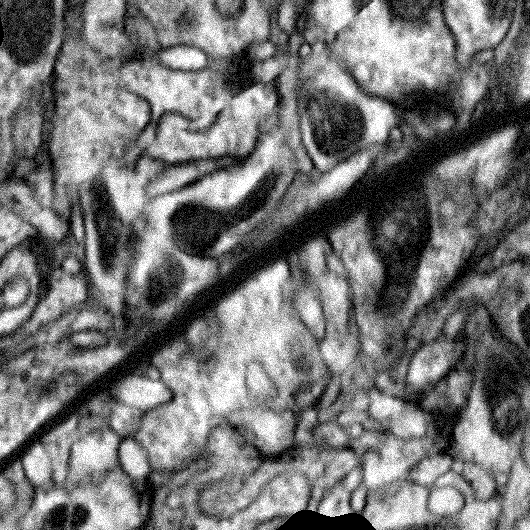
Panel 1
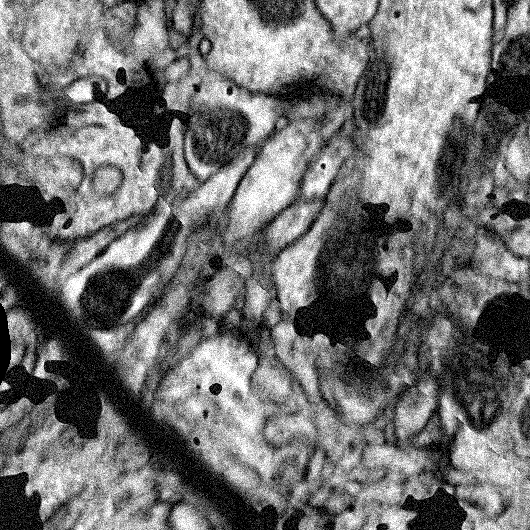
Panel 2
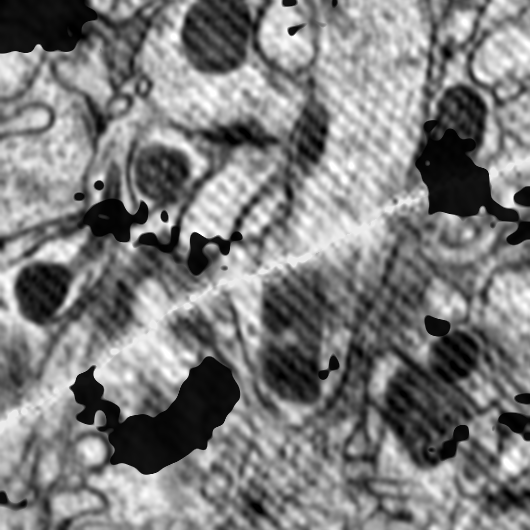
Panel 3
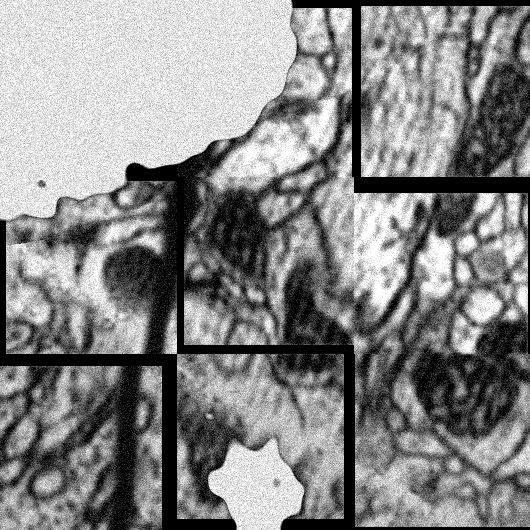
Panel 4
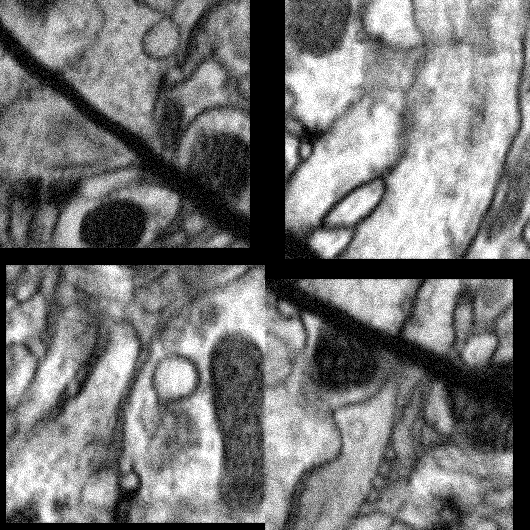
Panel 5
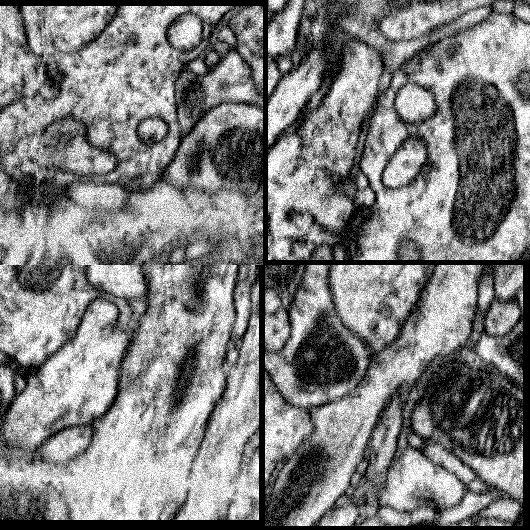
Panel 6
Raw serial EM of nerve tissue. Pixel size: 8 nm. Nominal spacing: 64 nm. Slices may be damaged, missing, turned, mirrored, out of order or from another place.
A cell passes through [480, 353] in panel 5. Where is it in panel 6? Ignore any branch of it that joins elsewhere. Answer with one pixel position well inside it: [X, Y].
[501, 318]

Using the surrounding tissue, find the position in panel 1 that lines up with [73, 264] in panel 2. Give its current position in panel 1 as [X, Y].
[162, 184]

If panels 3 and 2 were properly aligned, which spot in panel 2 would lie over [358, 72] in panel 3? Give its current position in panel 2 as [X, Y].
[420, 24]

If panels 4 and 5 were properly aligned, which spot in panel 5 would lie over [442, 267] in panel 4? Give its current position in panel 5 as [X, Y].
[444, 300]

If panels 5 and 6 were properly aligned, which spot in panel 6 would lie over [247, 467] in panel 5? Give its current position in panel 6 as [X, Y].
[482, 196]

